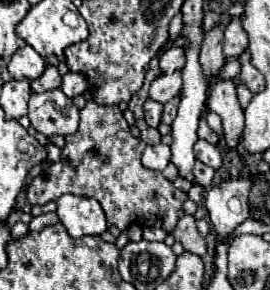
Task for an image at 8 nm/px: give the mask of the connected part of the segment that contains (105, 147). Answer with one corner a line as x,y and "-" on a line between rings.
88,101
80,111
76,135
72,133
66,137
60,161
32,179
26,189
26,199
30,205
46,205
64,193
94,197
106,213
108,227
116,225
120,231
126,231
128,225
138,225
142,229
162,227
172,233
178,219
184,215
182,203
188,199
188,193
176,189
160,171
142,167
140,155
144,147
146,143
142,139
138,141
130,135
130,127
118,107
102,107

